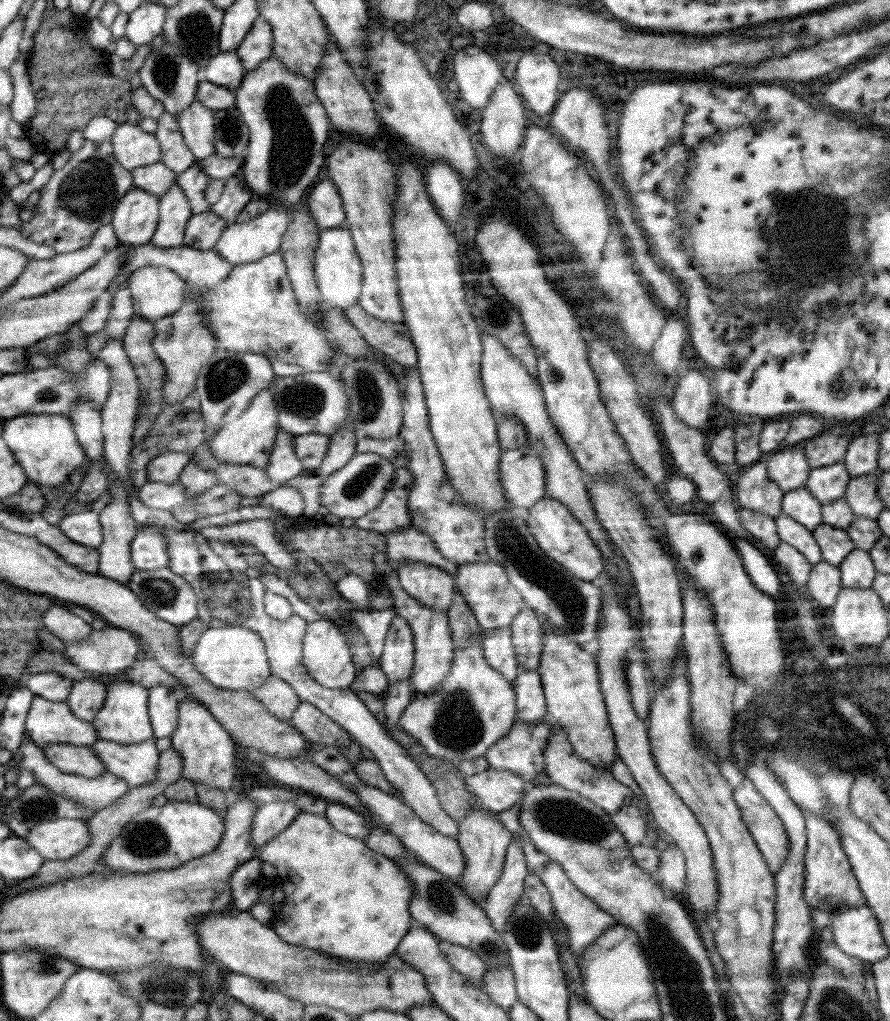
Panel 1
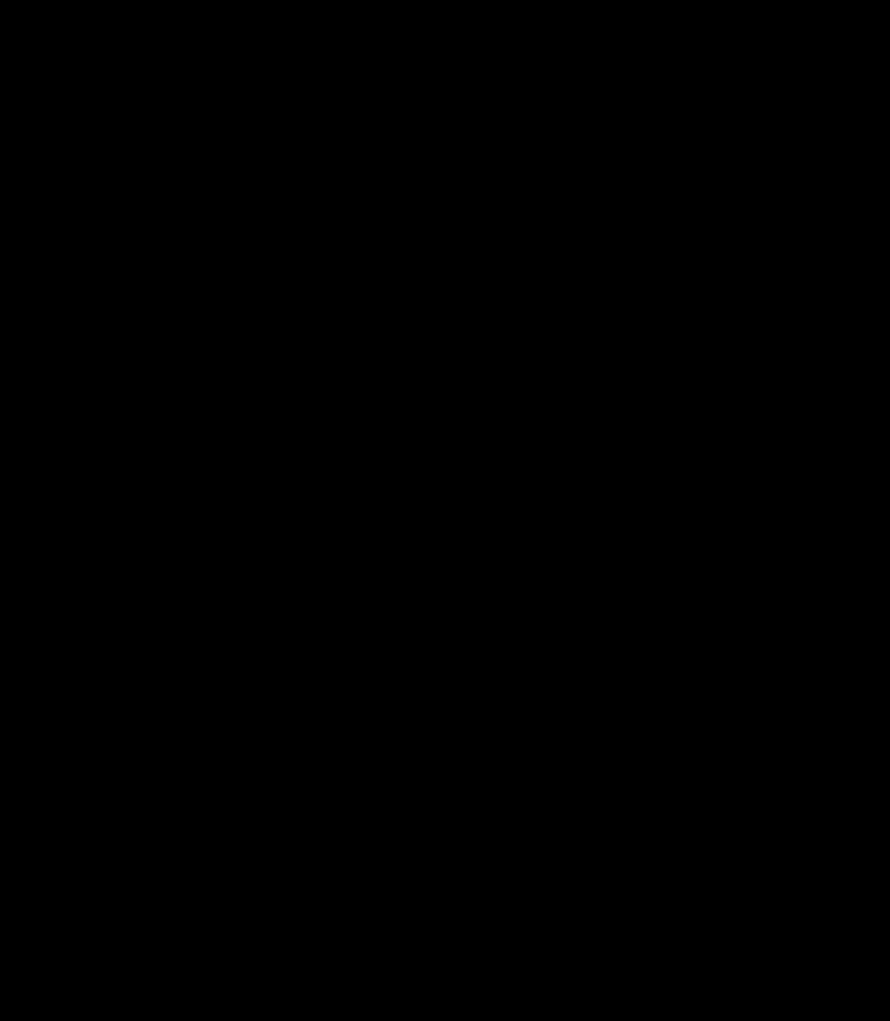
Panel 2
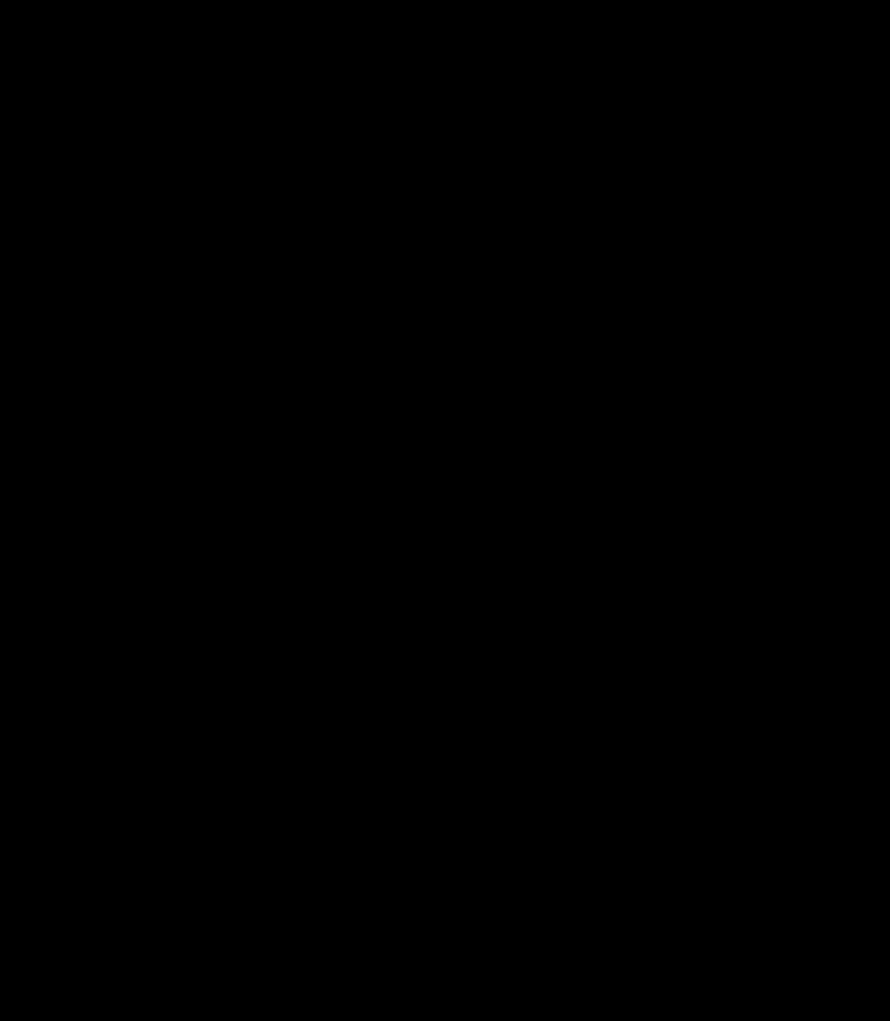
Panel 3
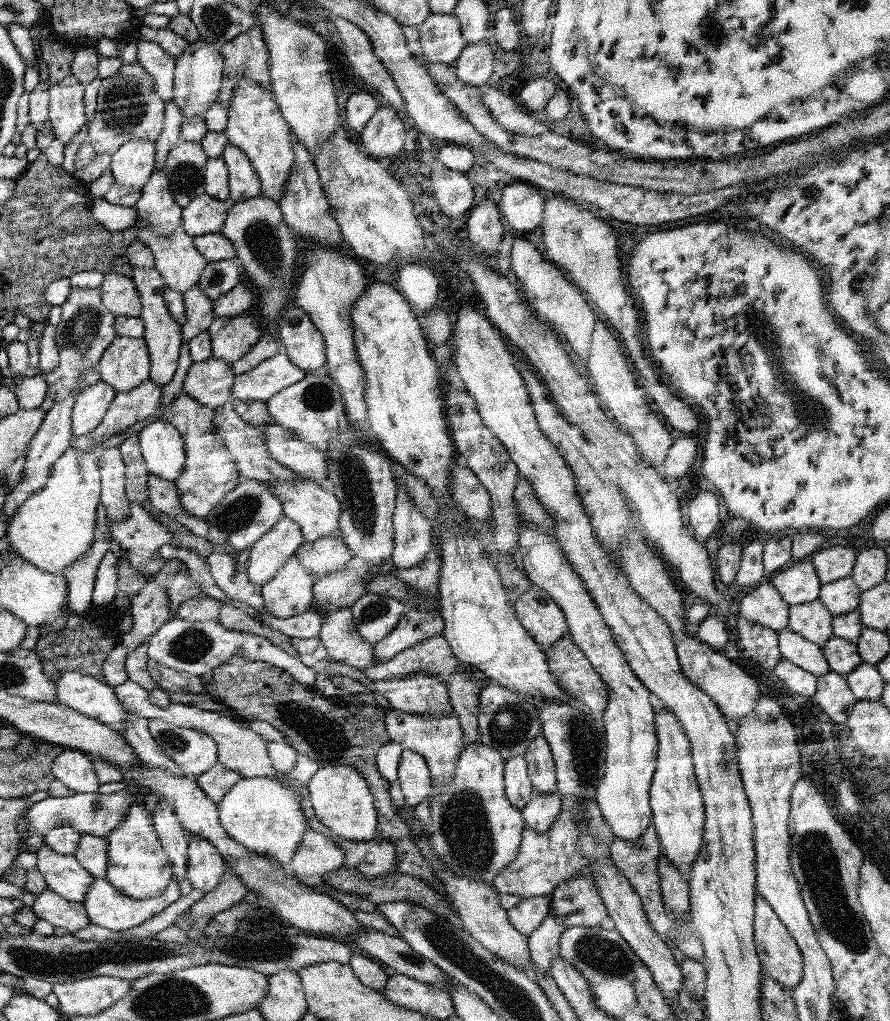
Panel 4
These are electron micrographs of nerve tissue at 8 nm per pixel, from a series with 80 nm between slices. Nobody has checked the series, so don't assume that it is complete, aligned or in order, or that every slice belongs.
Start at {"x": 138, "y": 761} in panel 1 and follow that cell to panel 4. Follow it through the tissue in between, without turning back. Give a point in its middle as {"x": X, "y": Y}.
{"x": 109, "y": 908}

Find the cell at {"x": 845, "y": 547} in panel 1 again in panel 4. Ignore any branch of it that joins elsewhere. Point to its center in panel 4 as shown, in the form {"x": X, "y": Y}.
{"x": 843, "y": 656}

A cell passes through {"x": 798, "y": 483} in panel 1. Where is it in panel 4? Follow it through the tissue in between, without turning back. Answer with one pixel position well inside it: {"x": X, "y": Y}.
{"x": 798, "y": 585}

